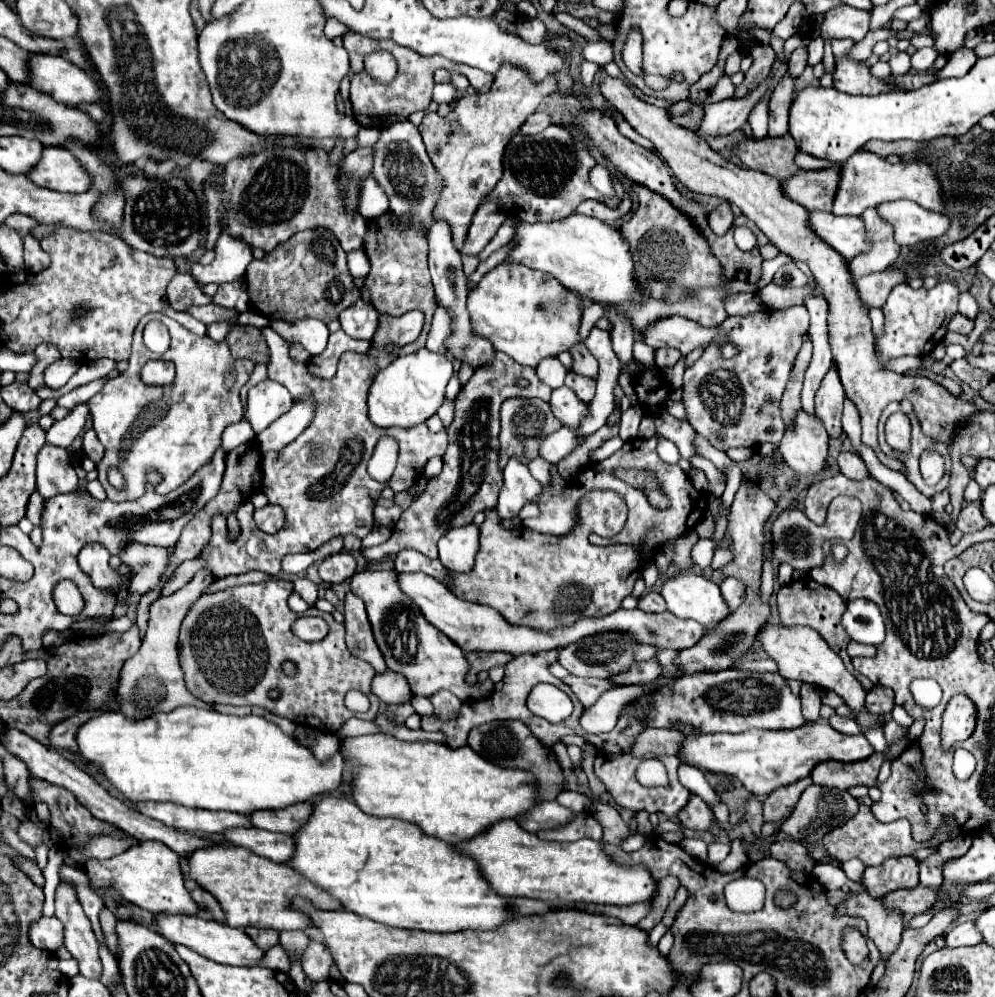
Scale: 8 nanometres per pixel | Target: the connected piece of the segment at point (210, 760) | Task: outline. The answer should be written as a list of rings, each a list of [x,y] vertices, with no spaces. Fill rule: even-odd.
[[[177,707],[171,713],[155,713],[147,719],[131,721],[121,713],[107,711],[87,721],[77,733],[79,753],[99,765],[105,777],[125,795],[127,801],[173,802],[185,807],[223,810],[243,815],[263,809],[285,809],[333,793],[341,785],[341,753],[321,763],[295,737],[285,735],[273,721],[257,715],[235,717],[199,707]]]

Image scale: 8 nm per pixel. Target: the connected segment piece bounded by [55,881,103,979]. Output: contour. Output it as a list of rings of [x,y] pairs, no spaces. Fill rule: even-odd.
[[[61,881],[55,891],[55,917],[63,923],[63,945],[79,961],[81,975],[99,979],[103,965],[97,955],[97,937],[71,883]]]

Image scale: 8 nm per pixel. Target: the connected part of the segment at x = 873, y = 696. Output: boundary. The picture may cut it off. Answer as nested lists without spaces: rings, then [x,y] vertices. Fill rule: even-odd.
[[[873,687],[867,693],[867,709],[873,713],[881,713],[887,715],[893,709],[893,691],[885,689],[885,687]]]

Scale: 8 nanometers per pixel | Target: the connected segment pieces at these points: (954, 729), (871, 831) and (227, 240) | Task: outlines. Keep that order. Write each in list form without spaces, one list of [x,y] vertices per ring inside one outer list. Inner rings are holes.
[[[955,695],[949,699],[943,713],[943,731],[941,741],[944,751],[949,751],[957,741],[965,741],[971,737],[977,723],[977,709],[965,695]]]
[[[863,803],[859,805],[859,811],[851,819],[847,819],[847,823],[827,831],[821,839],[821,843],[825,845],[825,849],[831,853],[831,857],[835,861],[847,861],[851,857],[859,857],[869,867],[871,865],[881,865],[891,855],[911,855],[913,851],[921,849],[921,845],[917,845],[917,841],[911,839],[909,823],[905,819],[897,819],[895,823],[881,825],[873,817],[871,809]]]
[[[225,219],[221,221],[221,235],[215,243],[215,261],[211,265],[201,265],[193,263],[191,267],[191,277],[197,285],[207,285],[207,283],[229,283],[237,281],[245,275],[247,265],[253,261],[251,247],[243,241],[233,239],[227,229],[225,229]]]

